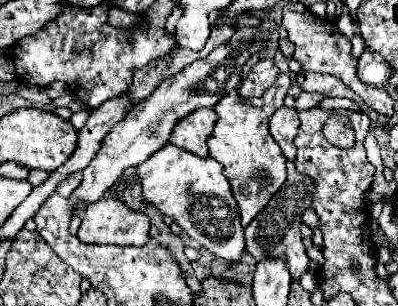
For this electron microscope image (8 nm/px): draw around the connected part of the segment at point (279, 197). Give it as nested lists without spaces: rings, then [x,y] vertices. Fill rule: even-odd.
[[[288,162],[286,182],[270,198],[266,208],[262,208],[262,212],[246,228],[246,250],[254,256],[256,262],[264,260],[266,256],[284,258],[288,262],[292,278],[300,278],[308,270],[310,258],[304,252],[300,226],[302,226],[302,214],[312,206],[312,196],[314,196],[314,182],[306,174],[300,174],[292,162]]]

